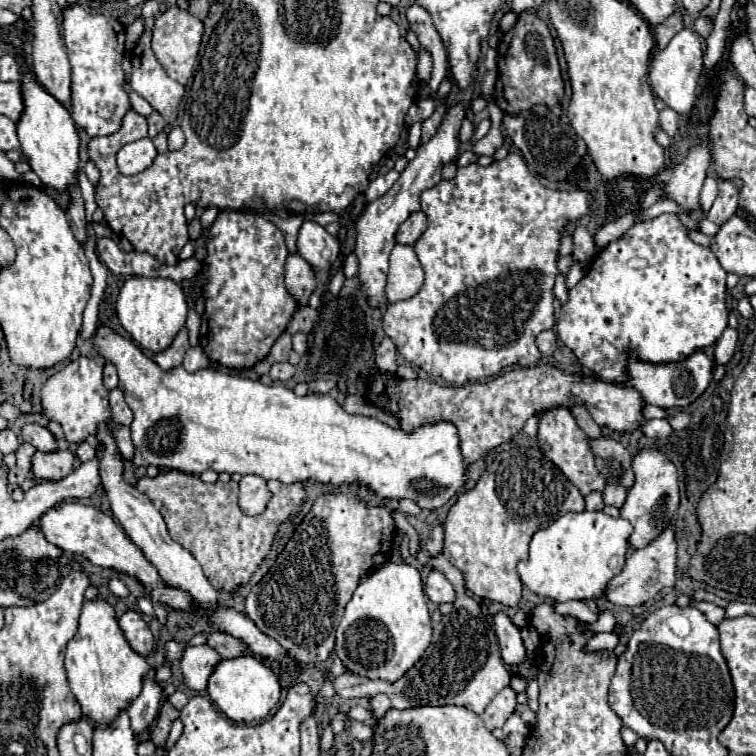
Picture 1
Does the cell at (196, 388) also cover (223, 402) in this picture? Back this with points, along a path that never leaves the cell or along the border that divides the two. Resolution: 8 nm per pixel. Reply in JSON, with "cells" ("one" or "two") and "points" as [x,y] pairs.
{"cells":"one","points":[[211,390]]}

